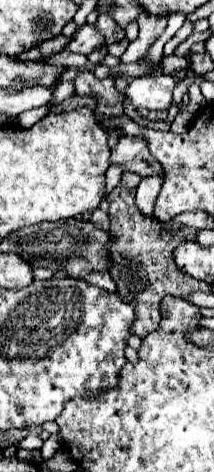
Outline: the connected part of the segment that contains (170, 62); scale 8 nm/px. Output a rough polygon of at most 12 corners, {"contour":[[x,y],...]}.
{"contour":[[171,54],[163,58],[161,68],[173,74],[187,68],[186,57]]}

